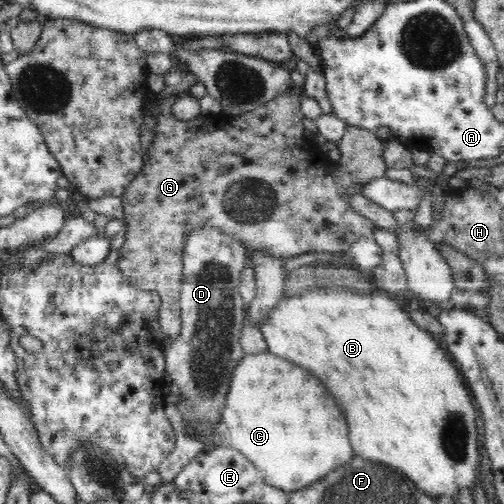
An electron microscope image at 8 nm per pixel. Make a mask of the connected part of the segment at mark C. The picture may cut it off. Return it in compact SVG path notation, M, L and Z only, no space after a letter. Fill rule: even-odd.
M270 351L245 353L238 361L221 408L220 421L228 428L229 446L240 451L256 466L265 483L288 494L319 481L337 466L347 465L354 455L346 419L332 394L310 371Z

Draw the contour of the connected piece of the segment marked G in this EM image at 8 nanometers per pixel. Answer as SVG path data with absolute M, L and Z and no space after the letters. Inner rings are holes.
M294 86L254 111L240 114L223 111L220 116L198 114L191 121L174 118L171 113L170 108L180 96L172 95L160 101L155 135L145 154L144 165L121 196L126 227L117 266L140 290L158 292L161 297L159 324L168 345L178 338L182 328L182 321L178 319L182 257L188 249L185 236L196 227L219 228L244 243L249 253L262 250L286 260L306 252L348 254L359 238L373 233L375 223L352 210L348 196L361 194L365 184L385 175L382 140L374 131L349 128L341 141L343 157L338 162L330 160L318 144L304 136L308 123L300 106L303 94L304 88Z

